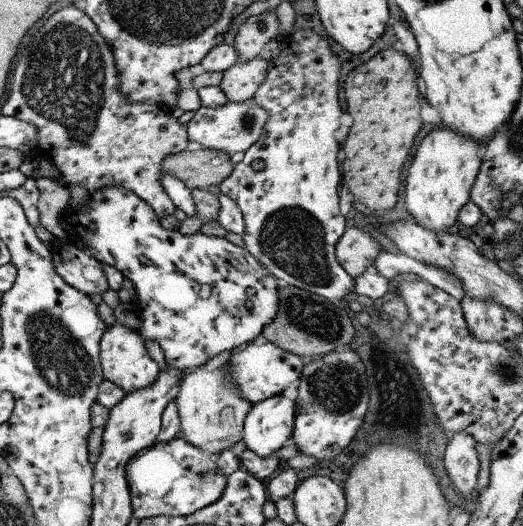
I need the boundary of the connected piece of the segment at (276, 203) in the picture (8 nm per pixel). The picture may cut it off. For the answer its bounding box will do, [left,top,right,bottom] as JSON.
[220,29,355,305]

